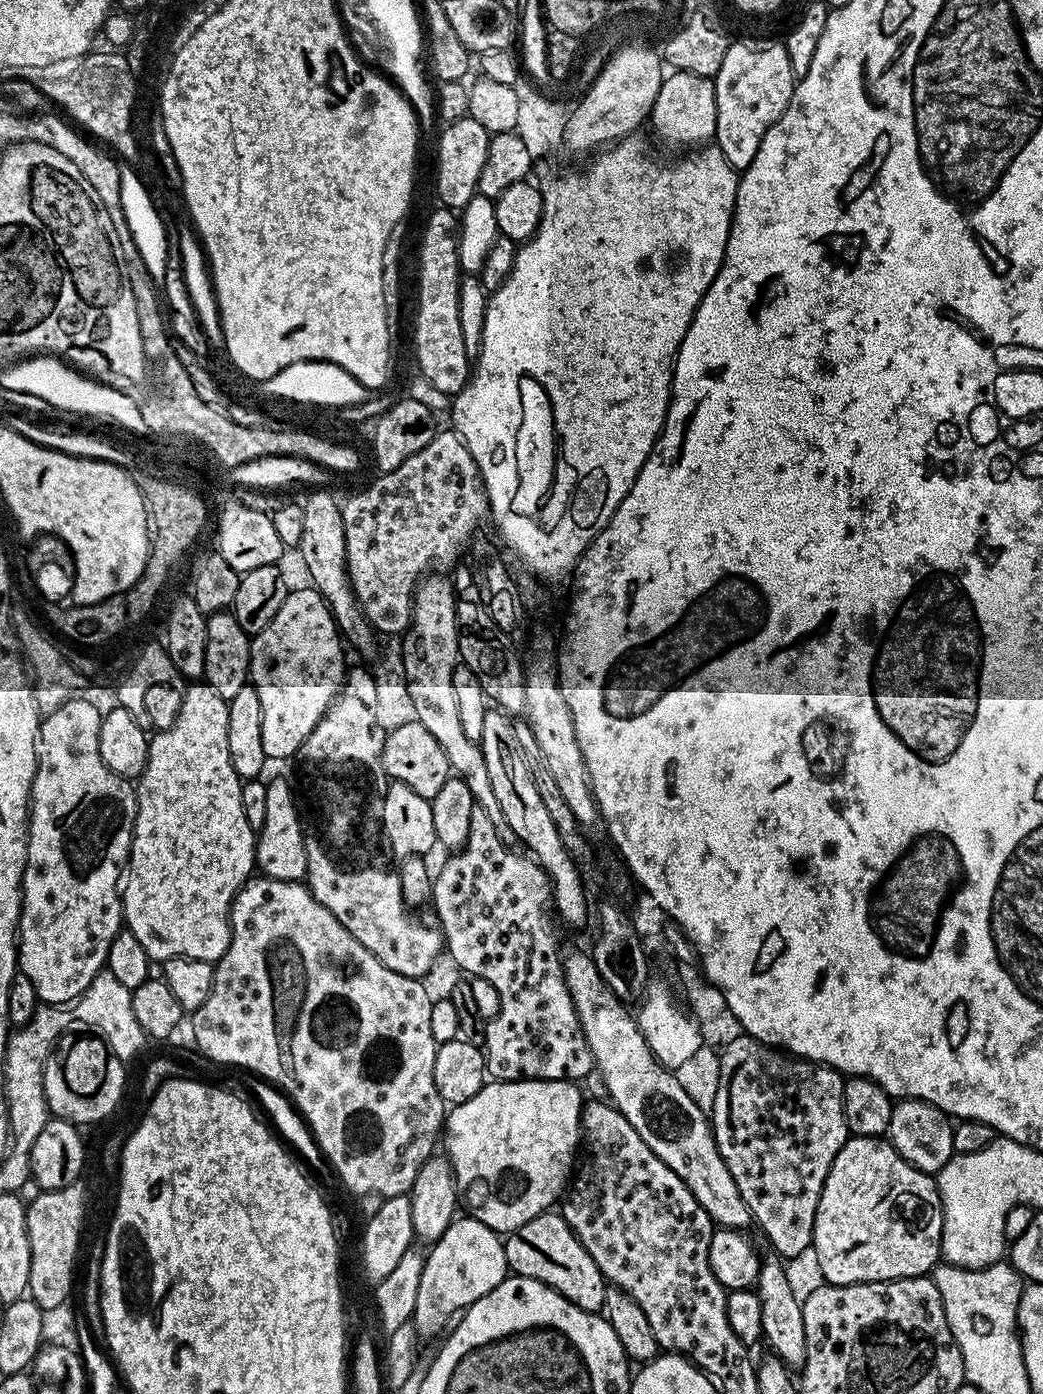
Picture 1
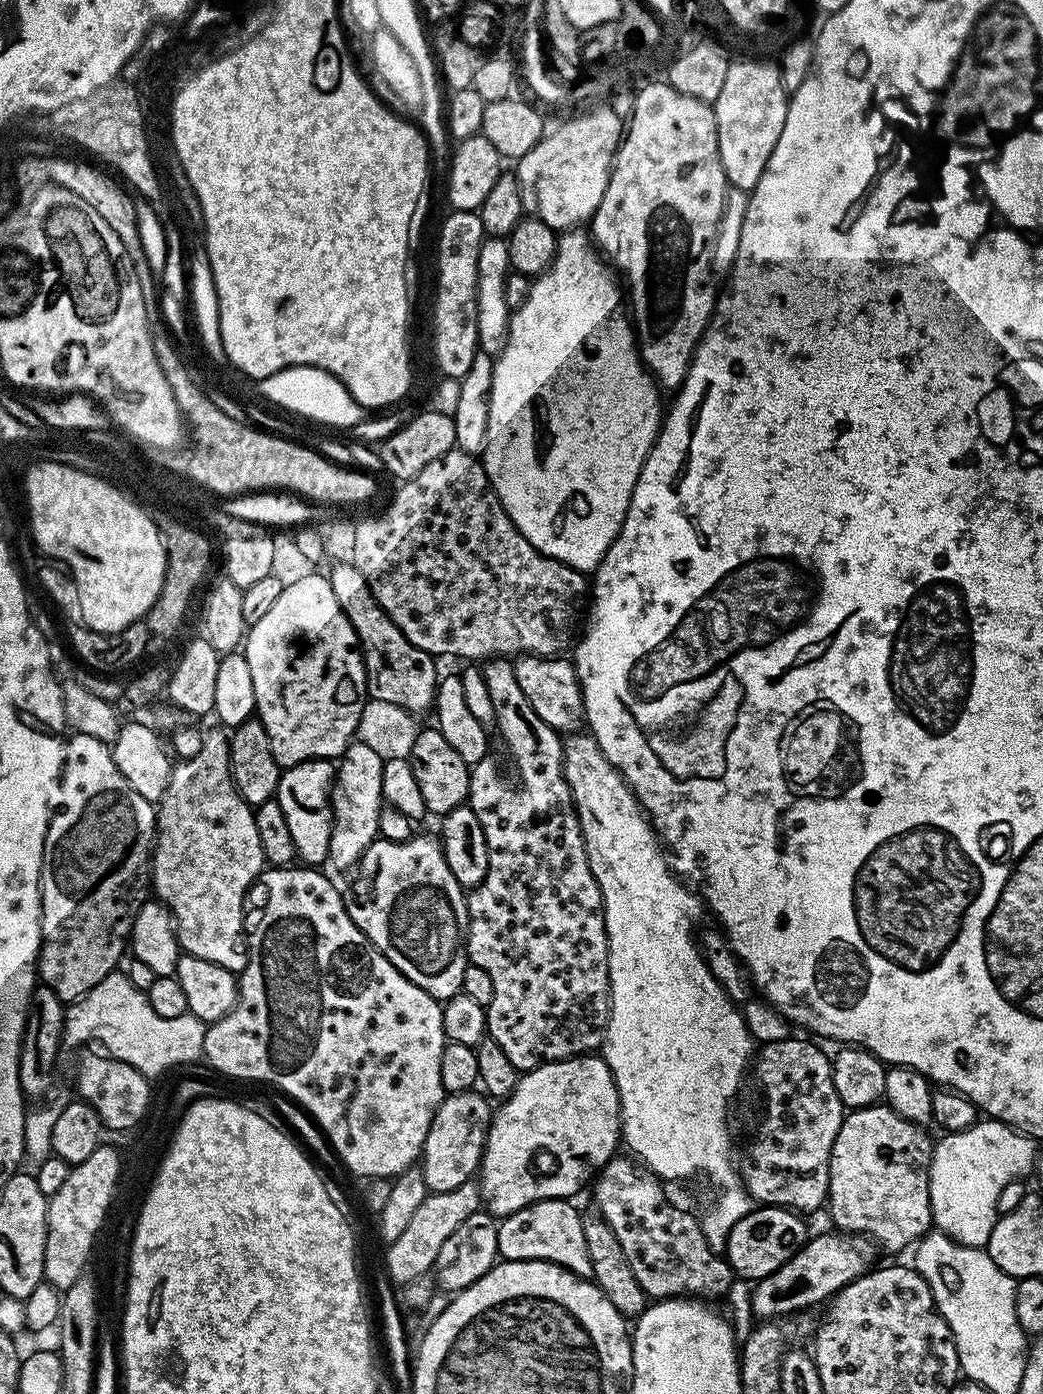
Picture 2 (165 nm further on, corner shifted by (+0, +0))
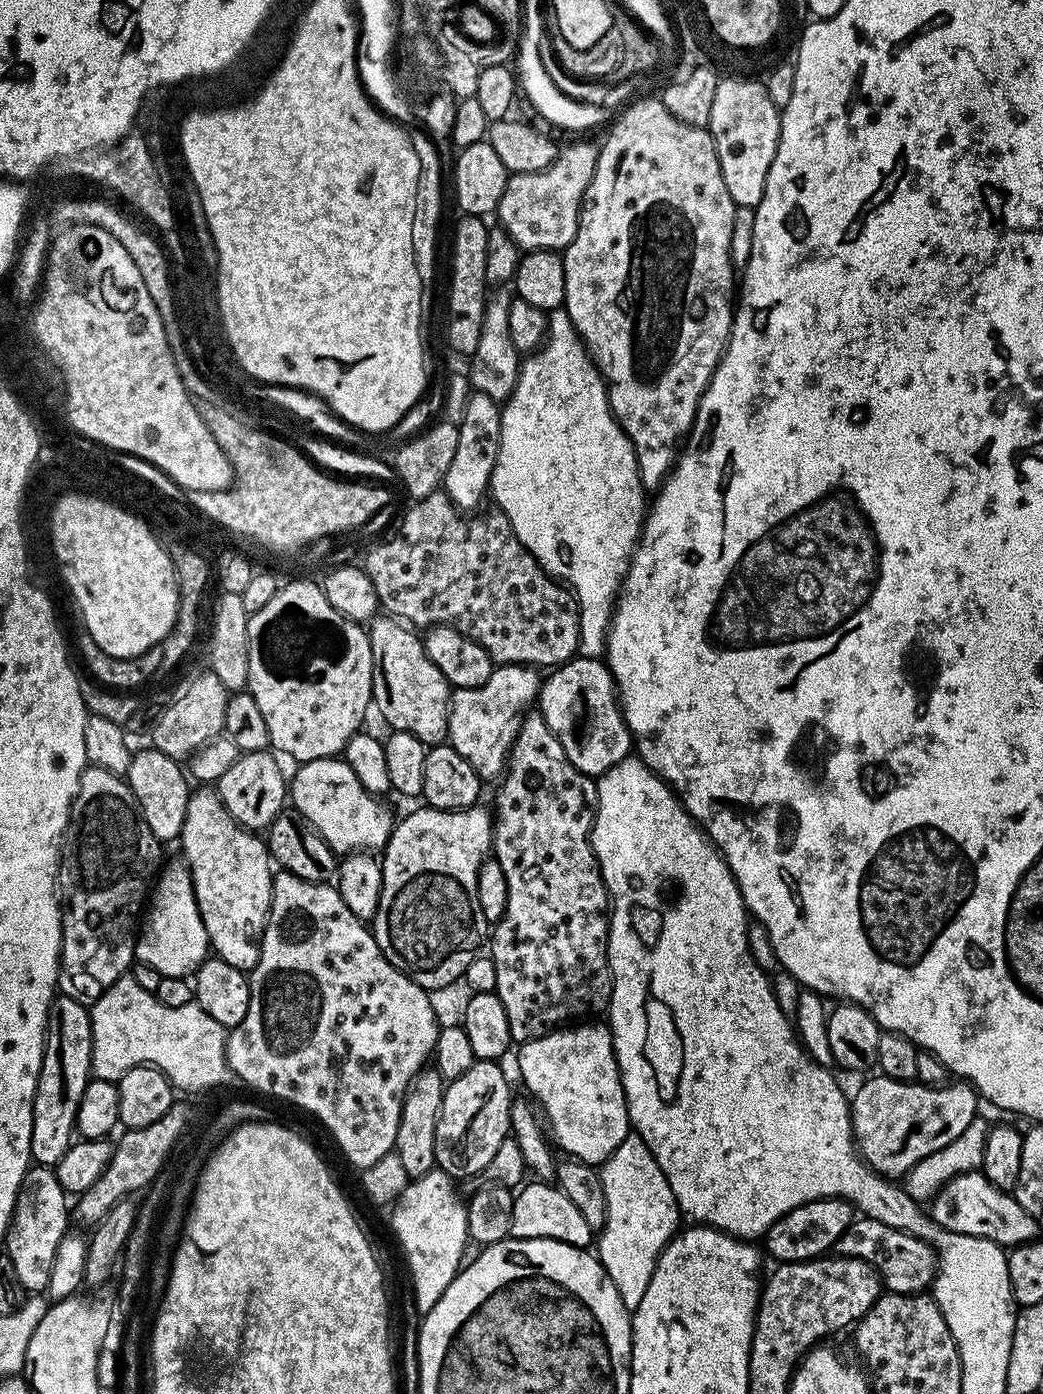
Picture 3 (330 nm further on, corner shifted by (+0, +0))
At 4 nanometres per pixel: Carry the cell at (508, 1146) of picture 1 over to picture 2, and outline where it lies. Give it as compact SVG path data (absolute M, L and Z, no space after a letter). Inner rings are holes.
M603 1055L572 1056L553 1064L539 1064L519 1077L516 1088L495 1109L478 1169L483 1207L493 1217L503 1218L543 1200L572 1198L588 1176L589 1180L595 1177L617 1155L616 1143L619 1145L621 1140L620 1099Z

